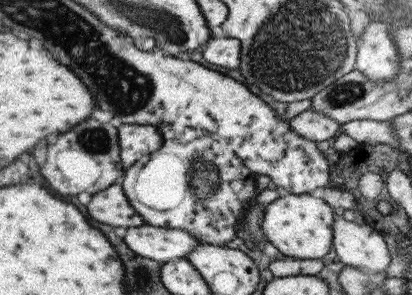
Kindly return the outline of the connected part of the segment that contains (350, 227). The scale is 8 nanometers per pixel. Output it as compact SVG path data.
M334 217L332 224L332 247L343 264L378 273L389 264L389 255L381 235L369 225Z

